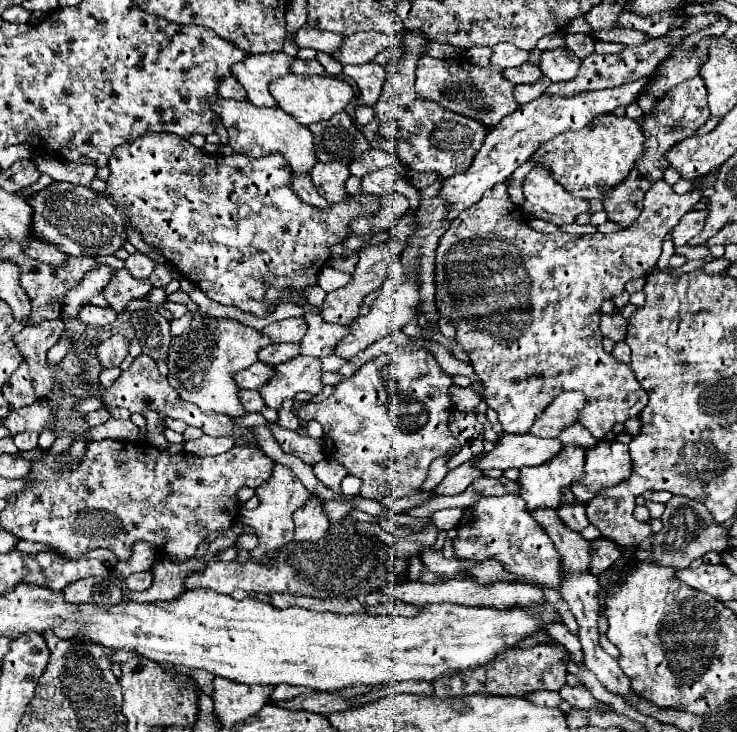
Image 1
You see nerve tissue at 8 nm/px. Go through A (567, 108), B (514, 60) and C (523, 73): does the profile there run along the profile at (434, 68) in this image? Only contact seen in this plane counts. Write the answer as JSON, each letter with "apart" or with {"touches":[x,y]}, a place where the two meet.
{"A":{"touches":[503,117]},"B":{"touches":[496,66]},"C":{"touches":[507,79]}}

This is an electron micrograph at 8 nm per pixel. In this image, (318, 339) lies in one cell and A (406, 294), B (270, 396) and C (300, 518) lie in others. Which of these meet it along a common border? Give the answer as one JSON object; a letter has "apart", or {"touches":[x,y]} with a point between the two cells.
{"A":{"touches":[340,340]},"B":{"touches":[310,355]},"C":"apart"}

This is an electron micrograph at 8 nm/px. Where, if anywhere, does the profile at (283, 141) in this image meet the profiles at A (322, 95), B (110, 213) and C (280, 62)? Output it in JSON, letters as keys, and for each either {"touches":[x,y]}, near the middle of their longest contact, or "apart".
{"A":{"touches":[292,116]},"B":{"touches":[268,154]},"C":{"touches":[261,106]}}

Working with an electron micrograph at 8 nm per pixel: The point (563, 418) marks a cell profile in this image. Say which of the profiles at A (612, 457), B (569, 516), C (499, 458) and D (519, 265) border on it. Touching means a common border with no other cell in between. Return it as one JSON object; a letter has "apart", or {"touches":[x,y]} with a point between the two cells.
{"A":"apart","B":"apart","C":{"touches":[541,436]},"D":{"touches":[554,399]}}

